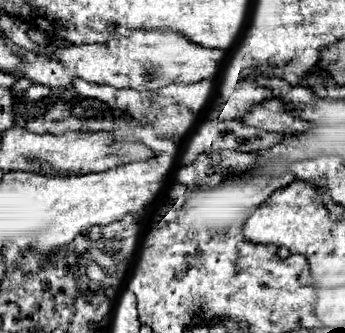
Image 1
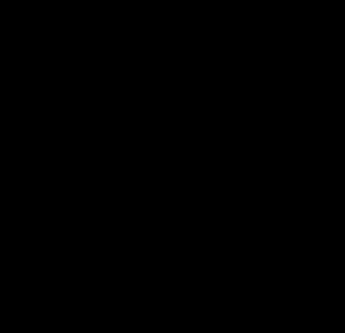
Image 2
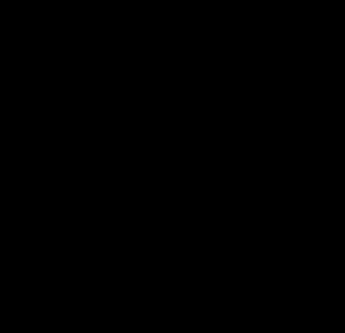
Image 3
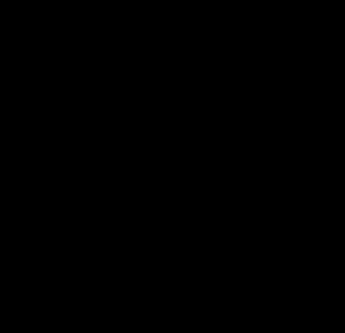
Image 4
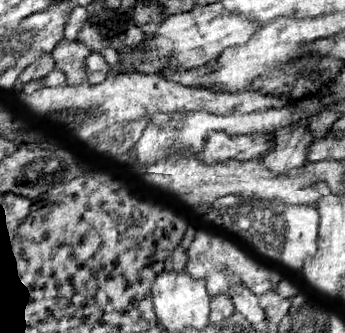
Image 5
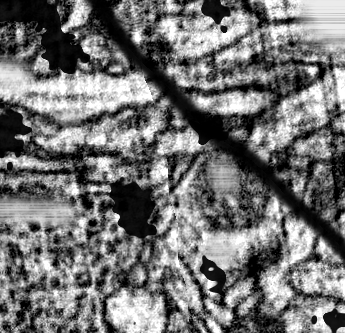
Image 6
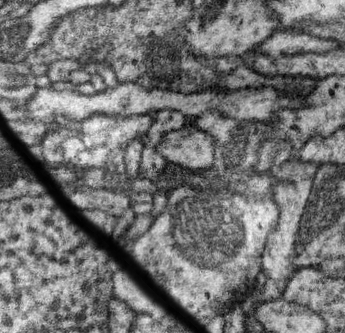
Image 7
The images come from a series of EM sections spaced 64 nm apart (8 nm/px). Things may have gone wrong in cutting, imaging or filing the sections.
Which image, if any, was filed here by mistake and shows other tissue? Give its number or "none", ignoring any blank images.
none

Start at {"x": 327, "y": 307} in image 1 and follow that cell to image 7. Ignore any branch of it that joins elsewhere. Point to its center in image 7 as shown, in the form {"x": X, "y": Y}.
{"x": 295, "y": 323}

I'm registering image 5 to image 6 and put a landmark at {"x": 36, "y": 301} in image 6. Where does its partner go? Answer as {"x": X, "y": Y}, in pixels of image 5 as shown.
{"x": 83, "y": 283}

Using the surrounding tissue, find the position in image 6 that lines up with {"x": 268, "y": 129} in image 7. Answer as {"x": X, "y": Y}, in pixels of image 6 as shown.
{"x": 261, "y": 123}

